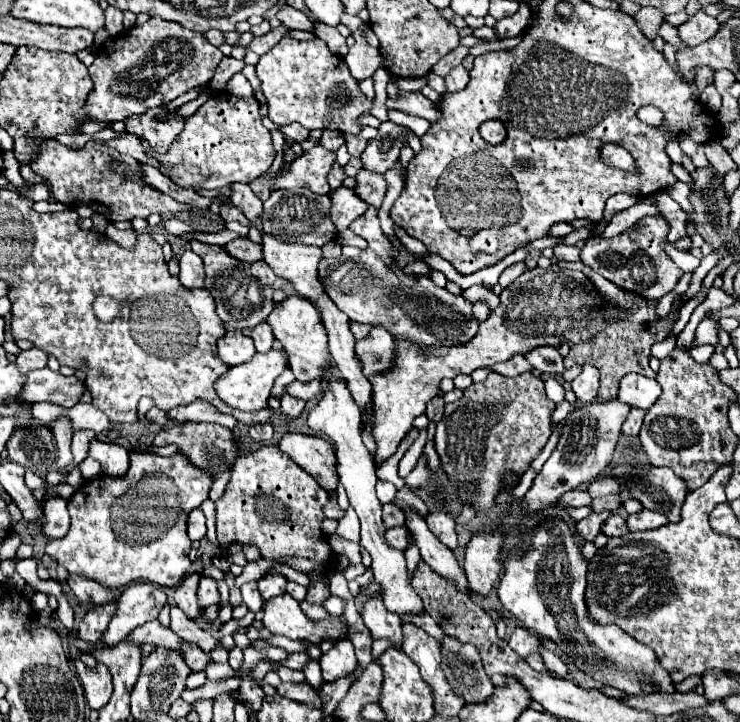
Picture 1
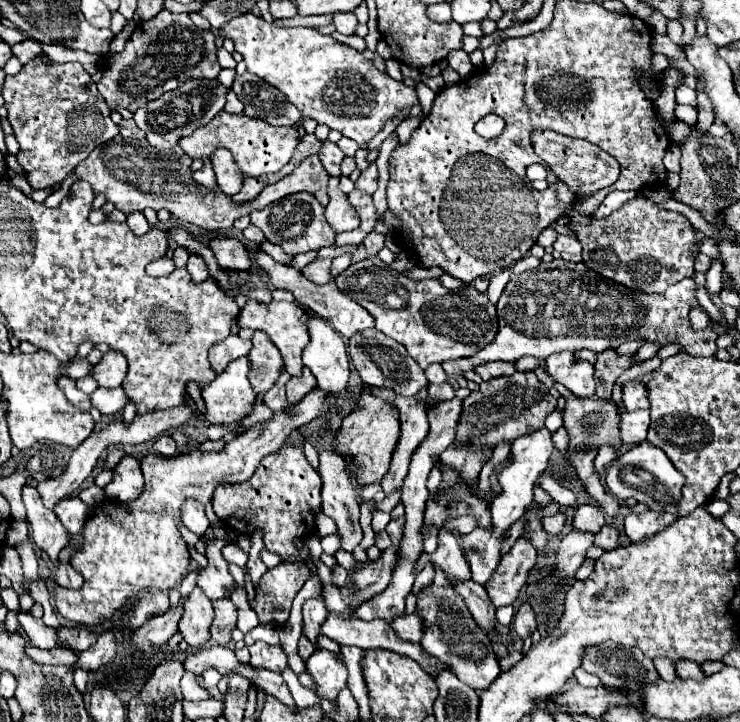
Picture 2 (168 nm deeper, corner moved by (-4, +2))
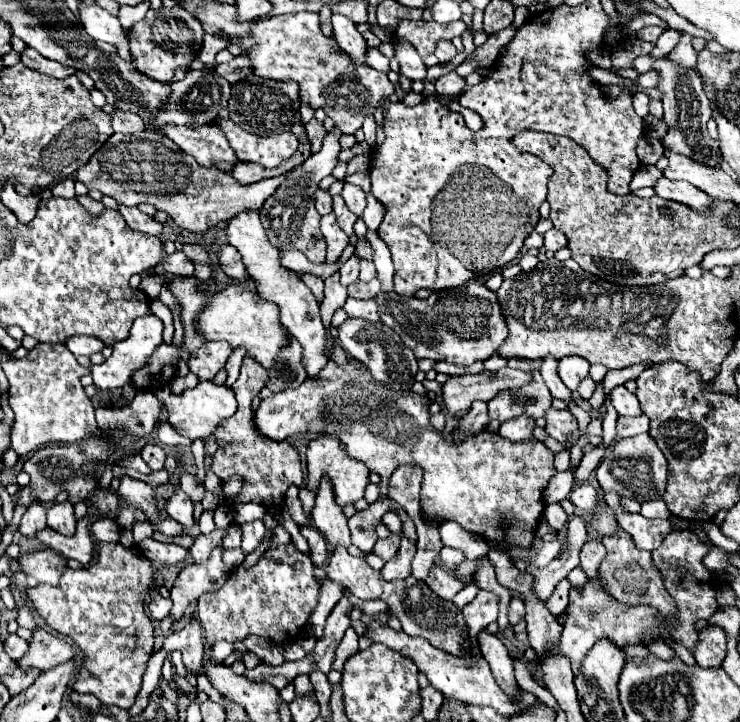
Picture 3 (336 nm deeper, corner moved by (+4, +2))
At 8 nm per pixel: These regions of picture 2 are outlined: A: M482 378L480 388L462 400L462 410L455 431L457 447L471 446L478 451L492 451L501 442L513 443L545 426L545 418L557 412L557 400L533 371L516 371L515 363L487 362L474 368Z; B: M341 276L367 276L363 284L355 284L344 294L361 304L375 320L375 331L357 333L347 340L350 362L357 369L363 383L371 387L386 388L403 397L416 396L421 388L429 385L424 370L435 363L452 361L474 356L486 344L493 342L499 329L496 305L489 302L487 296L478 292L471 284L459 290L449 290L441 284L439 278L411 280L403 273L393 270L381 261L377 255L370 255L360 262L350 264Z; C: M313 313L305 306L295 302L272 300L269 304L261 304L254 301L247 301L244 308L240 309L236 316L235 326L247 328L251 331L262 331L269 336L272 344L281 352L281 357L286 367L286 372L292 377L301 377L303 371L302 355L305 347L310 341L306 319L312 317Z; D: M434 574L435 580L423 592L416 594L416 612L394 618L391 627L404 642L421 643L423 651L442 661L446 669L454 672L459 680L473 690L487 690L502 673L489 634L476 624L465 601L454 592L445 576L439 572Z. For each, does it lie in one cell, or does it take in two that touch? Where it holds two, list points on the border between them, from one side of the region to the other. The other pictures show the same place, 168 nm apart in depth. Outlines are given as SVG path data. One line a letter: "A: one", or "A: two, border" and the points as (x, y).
A: two, border (515, 372), (510, 375), (491, 377), (483, 381)
B: two, border (374, 331), (382, 332), (398, 341), (423, 371)
C: one
D: two, border (417, 608), (423, 620), (423, 634), (420, 642)

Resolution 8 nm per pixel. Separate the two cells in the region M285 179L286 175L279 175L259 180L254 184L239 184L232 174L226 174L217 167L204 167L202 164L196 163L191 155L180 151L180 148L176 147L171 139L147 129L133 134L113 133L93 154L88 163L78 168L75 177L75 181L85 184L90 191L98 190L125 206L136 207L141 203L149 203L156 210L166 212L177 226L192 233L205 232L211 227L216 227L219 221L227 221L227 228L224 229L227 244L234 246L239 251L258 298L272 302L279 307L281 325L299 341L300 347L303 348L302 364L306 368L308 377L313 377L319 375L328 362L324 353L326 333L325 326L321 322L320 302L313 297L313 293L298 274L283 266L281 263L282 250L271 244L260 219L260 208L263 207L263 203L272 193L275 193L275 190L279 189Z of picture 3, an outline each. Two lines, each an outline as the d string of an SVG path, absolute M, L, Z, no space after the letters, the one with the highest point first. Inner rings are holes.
M147 129L133 134L113 133L88 163L78 168L75 177L75 181L85 184L90 191L98 190L125 206L136 207L141 203L149 203L156 210L166 212L177 226L192 233L205 232L211 227L216 227L219 221L229 220L241 211L260 210L265 200L279 189L285 179L286 175L279 175L259 180L254 184L239 184L232 174L226 174L217 167L204 167L196 163L191 155L180 151L171 139Z
M260 210L241 211L239 215L226 221L227 228L224 231L227 244L239 251L258 298L279 307L281 325L299 341L300 347L303 348L302 364L306 368L308 377L319 375L328 362L324 353L326 333L325 326L321 322L320 302L313 297L313 293L298 274L288 270L281 263L282 250L269 241L260 219Z

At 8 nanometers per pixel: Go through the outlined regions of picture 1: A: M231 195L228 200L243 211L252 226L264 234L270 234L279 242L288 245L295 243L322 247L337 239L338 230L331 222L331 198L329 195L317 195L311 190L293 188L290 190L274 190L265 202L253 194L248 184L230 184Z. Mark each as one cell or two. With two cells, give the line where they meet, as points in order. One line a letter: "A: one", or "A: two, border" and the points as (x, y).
A: two, border (263, 202), (262, 211), (259, 215), (261, 231)

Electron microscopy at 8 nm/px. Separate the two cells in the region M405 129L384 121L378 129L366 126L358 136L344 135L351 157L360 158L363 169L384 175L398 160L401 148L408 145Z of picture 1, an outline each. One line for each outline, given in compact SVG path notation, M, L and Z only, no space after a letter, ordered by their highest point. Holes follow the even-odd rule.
M384 121L377 129L376 137L369 139L360 156L363 169L384 175L398 160L401 148L408 145L405 129L392 121Z
M366 126L358 136L352 136L351 134L344 135L345 145L348 148L349 155L351 157L360 158L367 147L369 139L376 137L377 129Z

